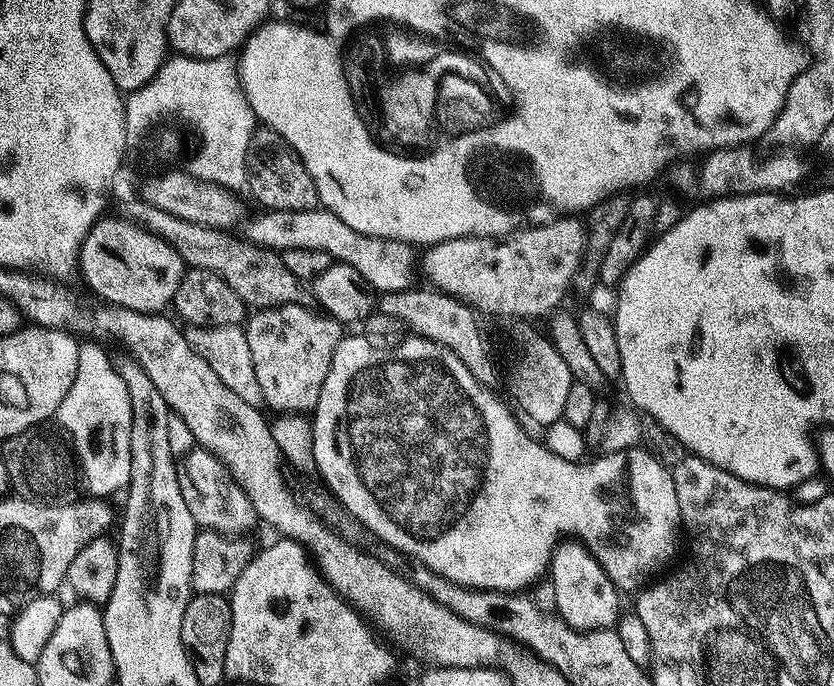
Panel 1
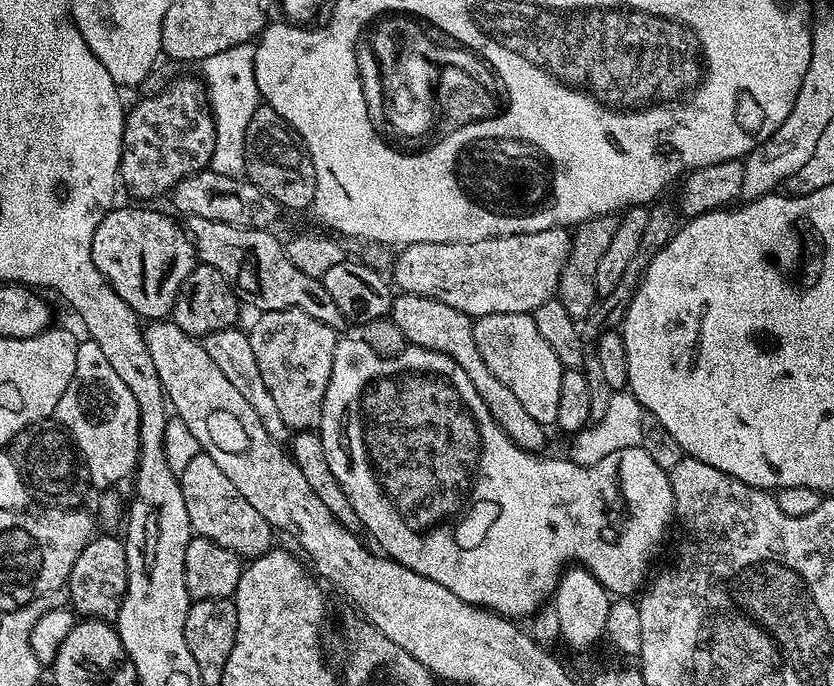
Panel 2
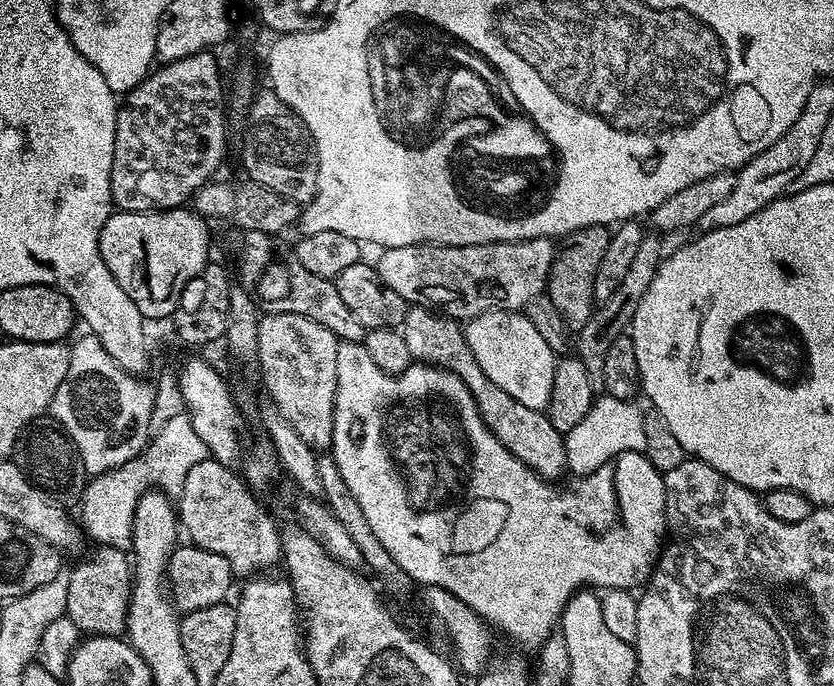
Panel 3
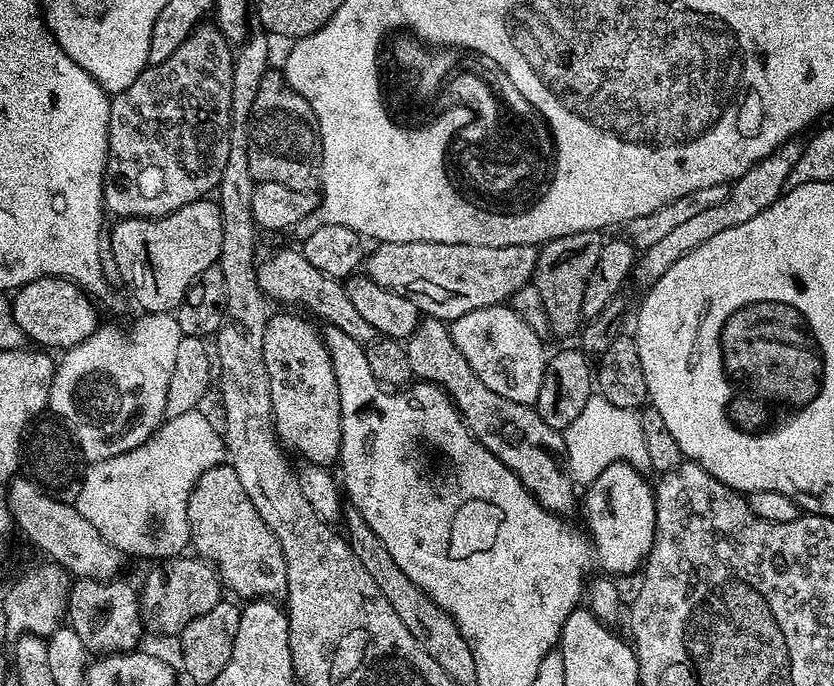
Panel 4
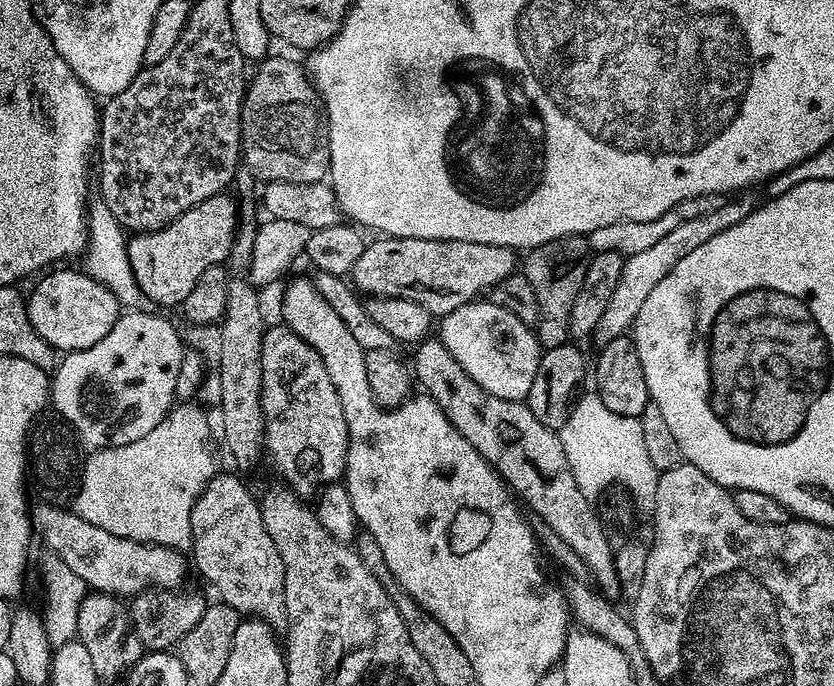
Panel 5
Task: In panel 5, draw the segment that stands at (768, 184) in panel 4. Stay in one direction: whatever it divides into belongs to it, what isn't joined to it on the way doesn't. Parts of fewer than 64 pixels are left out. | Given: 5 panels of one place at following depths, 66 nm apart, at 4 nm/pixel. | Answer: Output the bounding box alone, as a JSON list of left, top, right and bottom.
[594,194,754,346]

